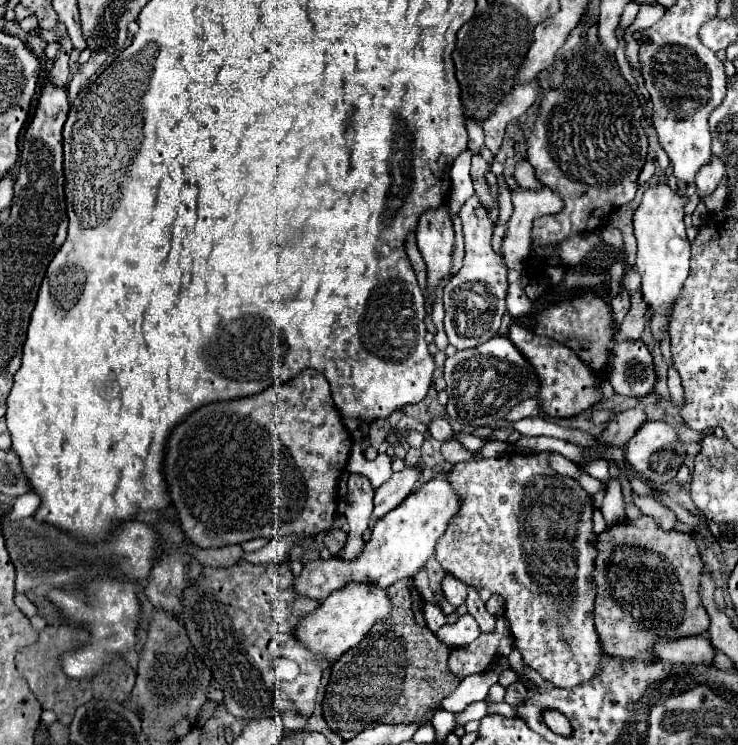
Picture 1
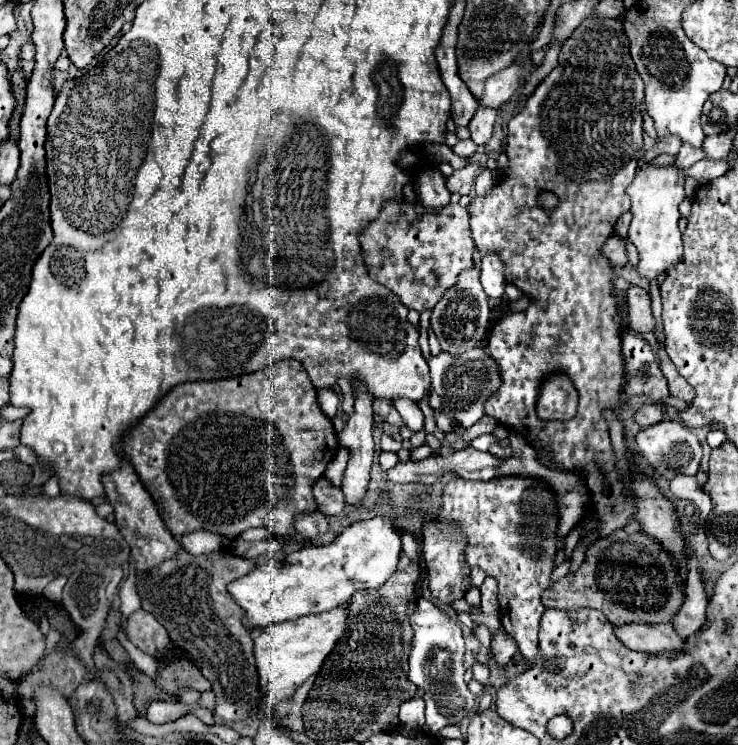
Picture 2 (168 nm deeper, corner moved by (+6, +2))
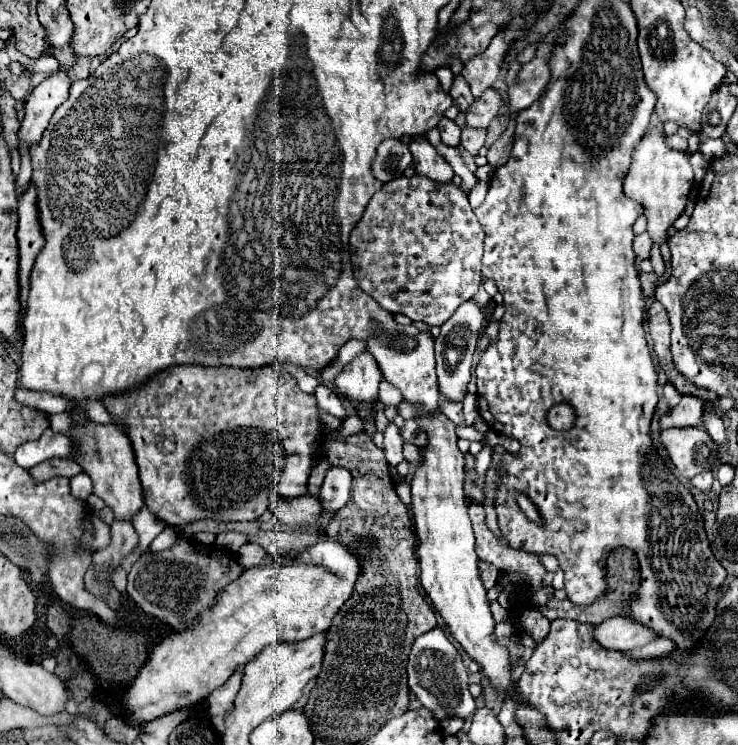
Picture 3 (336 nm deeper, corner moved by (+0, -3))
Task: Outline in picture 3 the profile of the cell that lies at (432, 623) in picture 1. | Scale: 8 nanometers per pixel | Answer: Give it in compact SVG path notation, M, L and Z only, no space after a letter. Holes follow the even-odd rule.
M435 627L415 639L407 663L407 675L409 675L409 689L423 703L423 707L429 707L429 711L433 711L433 717L439 723L449 717L459 717L467 721L473 715L475 699L469 693L467 667L463 663L461 653L455 649L455 645L451 643L451 639L443 629Z

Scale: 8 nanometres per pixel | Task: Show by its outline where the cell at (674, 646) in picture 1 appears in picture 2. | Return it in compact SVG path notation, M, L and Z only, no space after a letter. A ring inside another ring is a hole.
M623 624L613 626L613 634L629 650L657 654L665 650L681 650L685 640L675 634L671 624Z

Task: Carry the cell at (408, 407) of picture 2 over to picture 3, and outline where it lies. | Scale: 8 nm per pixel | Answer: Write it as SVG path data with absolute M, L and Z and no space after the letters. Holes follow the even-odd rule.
M383 381L381 387L379 387L379 399L383 401L385 407L387 407L387 405L399 407L399 403L403 401L403 395L401 395L401 391L397 391L395 387L391 387L387 381Z

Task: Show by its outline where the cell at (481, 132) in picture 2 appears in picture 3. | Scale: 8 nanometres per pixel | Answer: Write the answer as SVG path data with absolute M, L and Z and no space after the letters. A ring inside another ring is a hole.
M467 127L461 133L461 145L471 155L477 155L477 151L485 145L485 139L487 139L487 129L471 129L471 127Z

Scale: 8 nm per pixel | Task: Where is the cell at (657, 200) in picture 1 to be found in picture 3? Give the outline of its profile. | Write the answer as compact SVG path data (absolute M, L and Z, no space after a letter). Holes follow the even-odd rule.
M649 129L641 143L635 147L633 163L629 169L629 175L625 177L625 195L637 203L643 205L645 217L647 217L647 233L653 237L655 243L663 245L669 239L669 229L677 221L677 217L687 207L687 197L693 185L693 169L689 165L689 159L681 151L673 151L665 145L665 135L657 129Z

